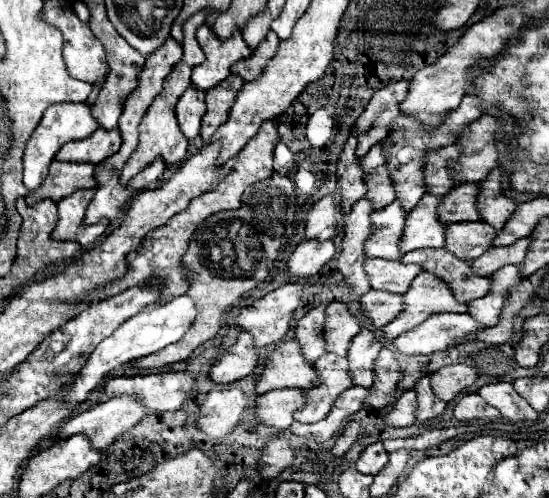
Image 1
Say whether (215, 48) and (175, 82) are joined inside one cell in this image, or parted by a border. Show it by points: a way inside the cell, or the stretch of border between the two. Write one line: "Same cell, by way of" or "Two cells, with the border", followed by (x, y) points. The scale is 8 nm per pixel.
Two cells, with the border (191, 84), (193, 68), (204, 63), (206, 60), (205, 53), (202, 51), (196, 37), (198, 27), (206, 24)

